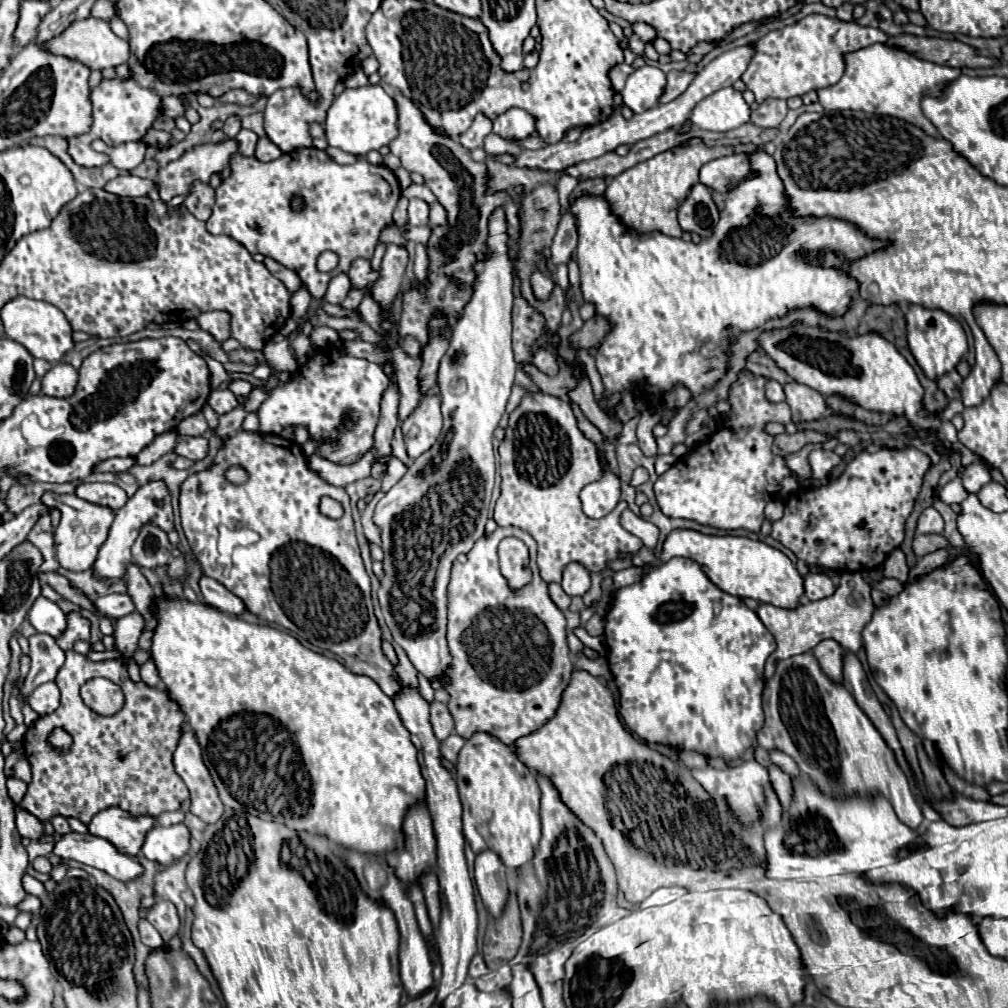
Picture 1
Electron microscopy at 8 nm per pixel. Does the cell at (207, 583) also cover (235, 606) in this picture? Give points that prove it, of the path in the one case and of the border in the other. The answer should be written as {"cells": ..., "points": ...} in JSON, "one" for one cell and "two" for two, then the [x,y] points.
{"cells":"one","points":[[224,593]]}

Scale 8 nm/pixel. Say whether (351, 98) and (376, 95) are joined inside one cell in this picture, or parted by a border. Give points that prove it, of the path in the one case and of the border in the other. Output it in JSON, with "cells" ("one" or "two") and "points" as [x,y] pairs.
{"cells":"one","points":[[363,96]]}

